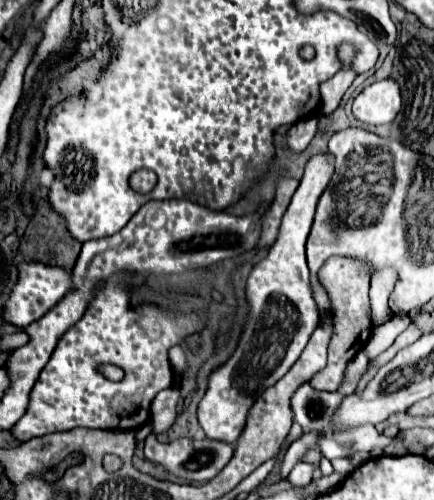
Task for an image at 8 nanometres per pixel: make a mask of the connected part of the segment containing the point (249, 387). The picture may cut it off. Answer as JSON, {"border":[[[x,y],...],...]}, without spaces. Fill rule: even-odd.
{"border":[[[318,154],[306,164],[304,178],[282,218],[282,226],[268,256],[260,260],[246,282],[248,318],[234,354],[208,376],[208,388],[198,404],[198,422],[212,440],[236,442],[246,426],[254,402],[274,386],[298,360],[312,332],[320,324],[320,308],[314,300],[304,244],[314,220],[314,210],[332,174],[332,156]]]}

